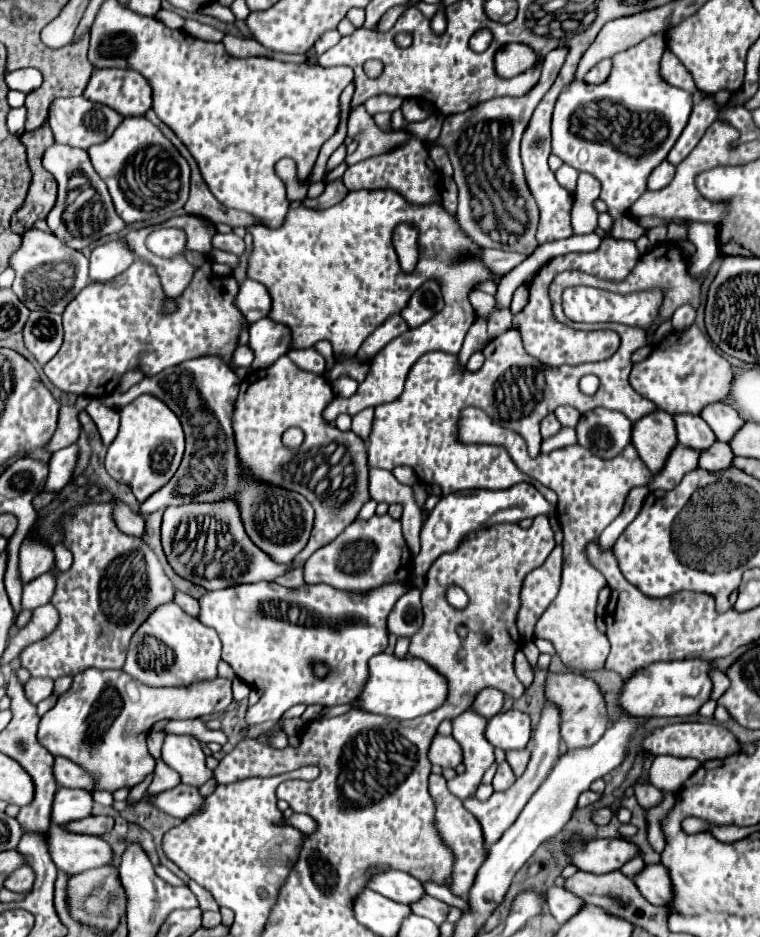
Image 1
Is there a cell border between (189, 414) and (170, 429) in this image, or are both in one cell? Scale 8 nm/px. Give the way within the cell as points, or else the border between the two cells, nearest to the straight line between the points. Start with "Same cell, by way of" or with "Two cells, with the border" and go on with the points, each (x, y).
Two cells, with the border (120, 411), (124, 406), (138, 398), (138, 396), (151, 394), (164, 402), (180, 419), (185, 434), (185, 452), (178, 471), (166, 484)

